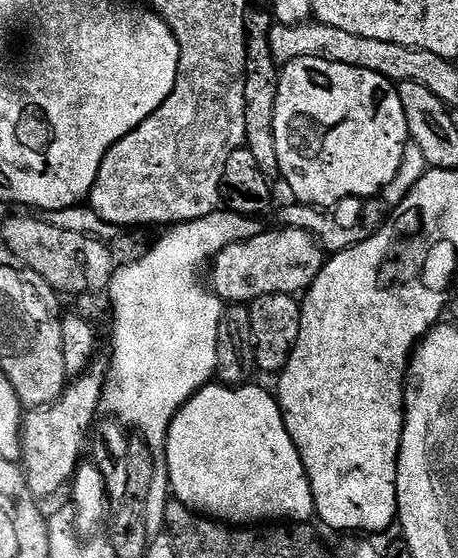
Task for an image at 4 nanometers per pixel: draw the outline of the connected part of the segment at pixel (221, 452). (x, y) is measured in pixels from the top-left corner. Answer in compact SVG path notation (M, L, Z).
M207 385L201 391L197 391L194 396L183 405L176 413L176 417L170 426L170 432L164 444L164 456L166 463L164 469L170 475L170 490L173 498L177 502L183 503L191 511L207 518L227 525L278 525L285 521L290 525L306 525L315 518L314 494L310 488L310 482L306 476L306 470L302 464L300 453L288 437L288 429L284 425L282 409L278 406L277 398L270 395L262 387L255 385Z

